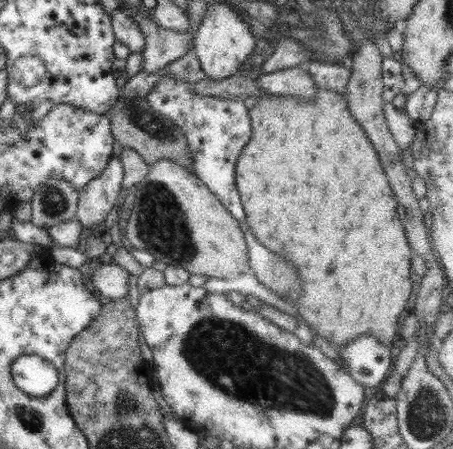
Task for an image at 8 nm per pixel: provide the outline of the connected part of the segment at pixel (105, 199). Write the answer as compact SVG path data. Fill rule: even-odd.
M112 157L98 177L91 179L78 193L77 220L83 229L95 229L104 222L118 201L123 187L124 168L119 157Z

